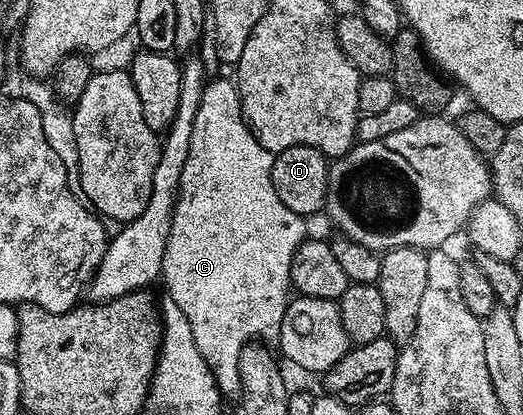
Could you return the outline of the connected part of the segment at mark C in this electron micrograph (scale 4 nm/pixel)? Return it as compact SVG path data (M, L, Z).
M230 84L223 90L223 158L199 158L192 156L185 160L185 172L181 172L181 184L179 185L179 199L173 212L173 224L169 228L169 240L165 248L165 260L161 275L161 286L164 286L166 297L177 300L177 308L185 312L189 319L189 325L193 327L193 340L197 340L197 352L205 356L205 364L209 364L209 372L213 372L213 380L217 380L219 393L224 396L239 394L239 361L241 352L256 340L263 340L266 334L278 335L281 328L281 320L287 311L289 295L292 293L291 265L297 248L308 237L309 231L305 223L304 215L293 212L281 204L281 196L277 196L277 188L273 188L273 164L275 154L267 150L255 139L247 123L243 121L241 113L241 100L239 99L238 85Z

